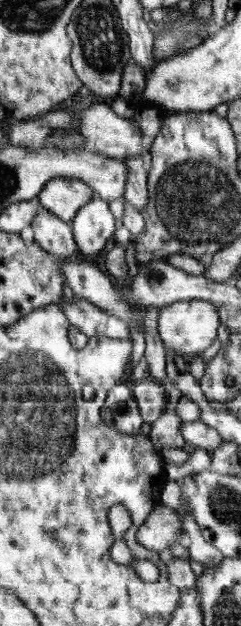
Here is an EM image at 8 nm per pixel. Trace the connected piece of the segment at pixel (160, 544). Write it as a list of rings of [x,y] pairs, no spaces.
[[[155,508],[149,518],[145,520],[145,524],[137,530],[137,544],[141,544],[147,550],[153,552],[161,552],[165,550],[169,544],[177,542],[181,536],[181,524],[179,524],[179,510],[173,508]]]

